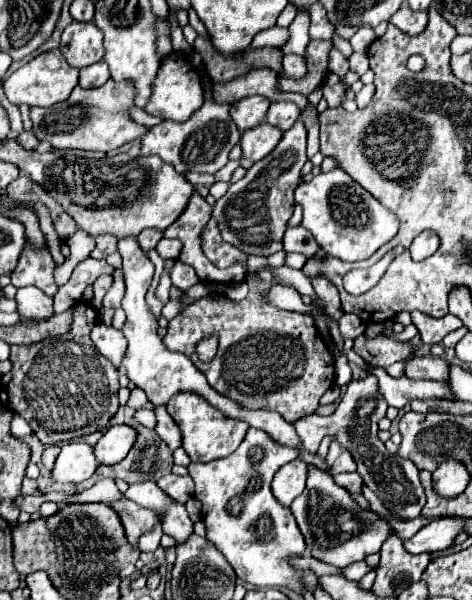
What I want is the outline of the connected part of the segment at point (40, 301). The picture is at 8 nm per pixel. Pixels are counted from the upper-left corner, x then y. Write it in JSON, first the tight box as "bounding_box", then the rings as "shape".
{"bounding_box":[16,287,54,321],"shape":[[[22,287],[22,289],[18,289],[16,303],[18,303],[18,313],[22,315],[20,321],[48,319],[54,313],[52,297],[44,295],[38,287]]]}

